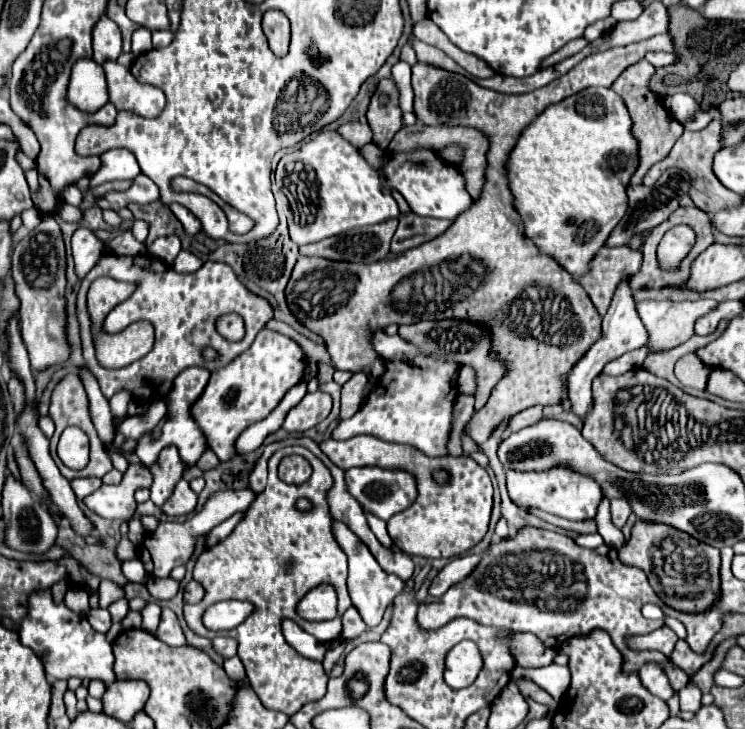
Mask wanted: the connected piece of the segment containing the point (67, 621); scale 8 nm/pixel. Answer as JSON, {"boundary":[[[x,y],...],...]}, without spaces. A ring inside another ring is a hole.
{"boundary":[[[36,590],[28,596],[28,614],[20,622],[20,642],[36,652],[46,668],[46,676],[50,680],[68,680],[78,676],[82,680],[100,678],[108,684],[116,682],[112,674],[112,644],[104,634],[96,632],[84,614],[72,612],[64,602],[56,604],[52,598],[52,590]]]}

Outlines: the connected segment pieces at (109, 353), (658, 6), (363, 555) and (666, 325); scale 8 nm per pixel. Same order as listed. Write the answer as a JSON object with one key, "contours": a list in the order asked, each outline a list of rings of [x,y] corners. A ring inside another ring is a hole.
{"contours":[[[[145,320],[129,325],[118,334],[96,334],[100,364],[108,368],[126,366],[128,362],[146,356],[154,346],[154,338],[154,327]]],[[[652,2],[638,20],[632,22],[618,22],[616,28],[604,36],[602,40],[594,42],[592,46],[598,46],[598,52],[614,46],[626,46],[632,42],[640,42],[646,38],[652,38],[656,34],[662,34],[668,30],[668,10],[662,2]]],[[[334,522],[334,534],[336,534],[340,546],[344,548],[346,556],[348,556],[348,564],[350,564],[350,574],[348,574],[350,600],[352,600],[354,608],[358,610],[358,614],[362,616],[362,620],[366,622],[366,626],[374,628],[380,624],[384,610],[390,606],[390,602],[396,598],[396,594],[400,594],[400,590],[404,590],[404,580],[400,580],[394,574],[386,574],[380,568],[380,564],[376,562],[376,558],[372,558],[370,550],[364,546],[364,542],[360,542],[360,538],[356,538],[356,534],[352,534],[348,530],[348,526],[344,526],[342,522]]],[[[700,298],[700,300],[684,300],[684,302],[656,302],[656,300],[642,300],[636,304],[638,308],[638,314],[644,322],[644,326],[648,328],[650,332],[650,342],[648,346],[654,348],[654,350],[670,350],[670,348],[676,348],[680,344],[684,344],[686,340],[690,340],[694,336],[694,324],[700,316],[712,312],[718,302],[716,300],[708,300],[708,298]]]]}

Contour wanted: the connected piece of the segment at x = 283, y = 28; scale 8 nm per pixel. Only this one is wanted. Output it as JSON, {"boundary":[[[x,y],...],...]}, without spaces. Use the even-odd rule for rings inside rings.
{"boundary":[[[268,10],[262,20],[270,48],[276,56],[286,56],[290,46],[290,20],[280,10]]]}

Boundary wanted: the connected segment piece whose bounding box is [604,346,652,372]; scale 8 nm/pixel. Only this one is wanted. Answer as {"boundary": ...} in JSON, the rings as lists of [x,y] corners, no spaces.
{"boundary":[[[642,346],[642,348],[634,350],[634,352],[622,354],[620,358],[612,360],[612,362],[604,368],[604,372],[628,372],[628,370],[632,370],[632,368],[640,368],[642,362],[644,362],[644,358],[646,358],[650,352],[652,352],[652,350],[648,350],[646,346]]]}

